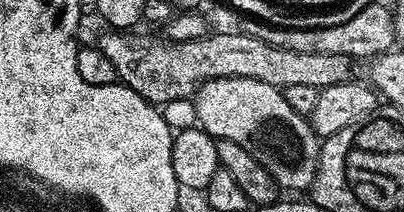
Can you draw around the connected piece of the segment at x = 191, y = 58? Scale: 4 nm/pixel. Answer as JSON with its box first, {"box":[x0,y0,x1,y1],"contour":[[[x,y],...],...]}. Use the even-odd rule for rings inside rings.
{"box":[96,30,351,106],"contour":[[[106,30],[96,46],[116,66],[118,80],[125,84],[140,98],[144,98],[155,106],[174,104],[177,100],[189,101],[202,85],[216,78],[256,78],[256,82],[268,82],[273,88],[286,89],[288,86],[312,86],[323,89],[332,84],[349,81],[351,61],[344,55],[332,54],[300,54],[300,50],[280,50],[280,46],[272,46],[260,38],[252,38],[246,32],[218,32],[207,34],[201,40],[172,40],[158,36],[137,36],[134,30]]]}

